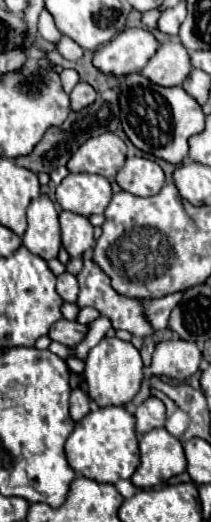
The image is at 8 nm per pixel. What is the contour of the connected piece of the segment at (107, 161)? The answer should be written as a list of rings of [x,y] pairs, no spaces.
[[[101,133],[99,137],[91,137],[87,139],[69,159],[67,163],[67,169],[71,173],[97,173],[97,175],[103,175],[107,179],[111,179],[125,163],[125,153],[127,153],[127,147],[125,143],[115,135],[115,133]]]

